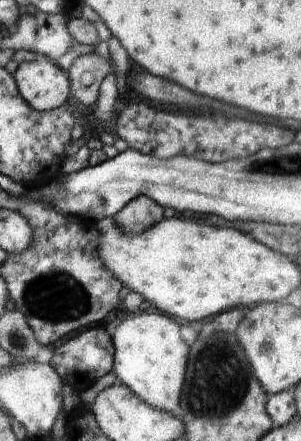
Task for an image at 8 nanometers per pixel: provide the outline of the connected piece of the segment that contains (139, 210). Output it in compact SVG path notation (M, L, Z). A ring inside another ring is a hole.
M138 197L131 200L117 215L111 218L117 220L118 226L127 235L137 235L152 228L156 223L161 222L161 220L164 220L164 210L159 204L156 204L148 197Z

